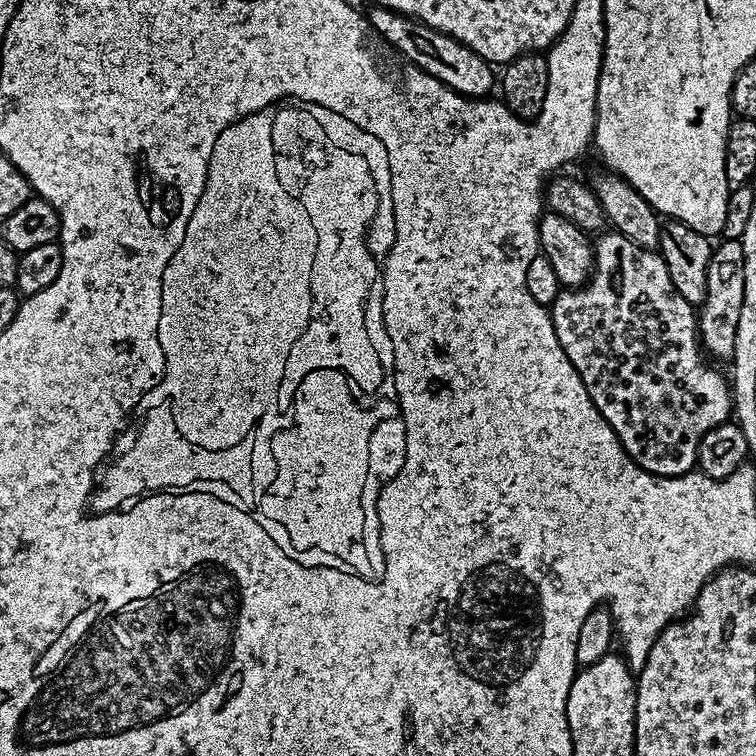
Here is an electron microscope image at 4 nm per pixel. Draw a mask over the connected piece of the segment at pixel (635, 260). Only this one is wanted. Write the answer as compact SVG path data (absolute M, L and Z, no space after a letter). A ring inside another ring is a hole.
M615 230L601 231L595 237L594 247L596 257L592 267L592 277L589 278L588 283L582 288L561 290L556 295L555 302L550 306L558 342L562 342L562 350L566 350L566 358L570 358L570 362L574 362L574 370L578 370L578 374L582 378L582 386L586 386L586 394L590 394L590 402L594 402L598 414L602 414L602 418L606 418L606 422L610 422L614 434L618 434L618 442L622 442L626 454L630 454L630 458L638 467L655 476L681 476L691 472L696 468L698 442L702 442L702 434L706 434L706 430L714 430L714 426L729 423L730 417L733 415L734 397L729 381L725 377L724 381L711 368L713 365L706 359L700 343L697 309L690 302L686 302L686 298L682 298L682 294L678 294L678 290L674 290L674 282L670 282L666 262L660 256L659 251L638 246L634 242L630 242L630 238L626 238L621 232Z

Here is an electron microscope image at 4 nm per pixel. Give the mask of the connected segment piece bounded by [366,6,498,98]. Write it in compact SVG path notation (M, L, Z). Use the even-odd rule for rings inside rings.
M371 7L366 20L373 33L376 32L396 52L401 52L408 59L407 63L413 68L420 68L426 74L438 78L450 90L463 96L484 98L489 95L491 88L498 84L498 76L493 65L482 58L470 46L458 42L458 38L450 38L450 34L442 34L430 26L420 23L412 16L404 16L389 8ZM493 72L493 73L492 73Z

